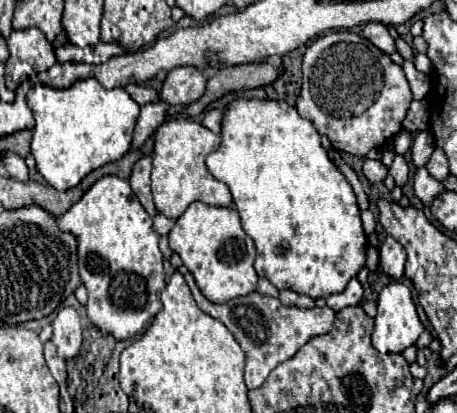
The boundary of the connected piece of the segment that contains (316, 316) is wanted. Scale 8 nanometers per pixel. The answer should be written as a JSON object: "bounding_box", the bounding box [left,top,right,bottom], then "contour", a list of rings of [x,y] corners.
{"bounding_box":[185,275,335,389],"contour":[[[185,275],[187,285],[191,287],[191,293],[195,297],[197,307],[211,315],[213,319],[221,321],[235,337],[235,341],[241,345],[241,349],[245,351],[245,385],[247,389],[255,389],[261,387],[261,383],[267,379],[267,375],[271,373],[271,369],[275,369],[279,363],[291,359],[299,347],[303,347],[311,337],[317,335],[325,335],[331,331],[333,327],[333,319],[335,319],[335,311],[325,307],[313,307],[313,309],[299,309],[299,307],[285,307],[279,303],[279,299],[263,295],[263,293],[251,293],[245,297],[237,297],[231,299],[227,303],[215,305],[211,301],[207,301],[201,291],[197,289],[195,281],[191,275]]]}

